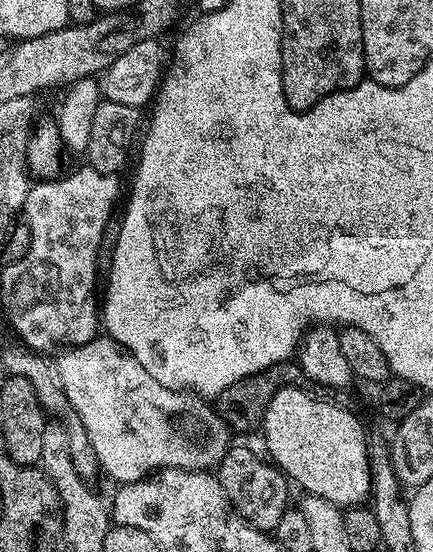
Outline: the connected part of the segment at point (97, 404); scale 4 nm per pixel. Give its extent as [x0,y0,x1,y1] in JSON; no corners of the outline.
[54,338,234,485]

